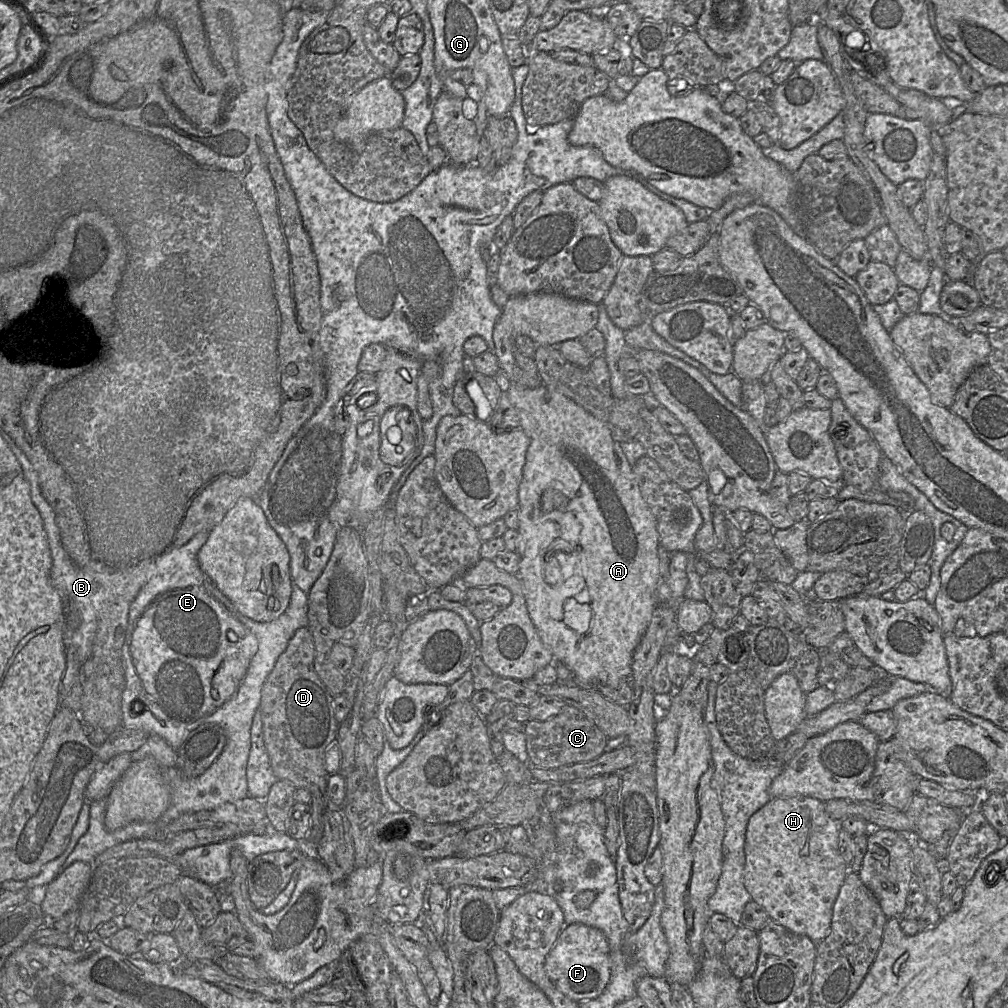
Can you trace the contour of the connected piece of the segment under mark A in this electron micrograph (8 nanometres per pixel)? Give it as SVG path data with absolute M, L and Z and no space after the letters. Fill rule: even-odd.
M510 384L507 393L519 414L521 429L530 439L519 485L516 549L519 570L515 574L521 581L529 616L540 639L552 652L554 662L566 665L579 683L617 688L622 680L631 675L633 652L656 607L656 590L661 583L661 573L655 517L641 495L633 466L623 453L620 442L612 438L603 422L545 384L535 388ZM549 488L559 490L567 497L565 509L549 513L541 510L542 493ZM559 538L570 542L574 551L567 554L549 549L550 544ZM568 598L590 605L591 622L584 634L575 632L563 621L563 605Z

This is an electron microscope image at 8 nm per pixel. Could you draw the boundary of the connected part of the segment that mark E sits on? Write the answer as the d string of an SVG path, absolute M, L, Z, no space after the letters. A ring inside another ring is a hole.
M202 531L197 533L188 543L181 547L170 547L165 550L162 554L154 557L156 568L160 568L158 573L153 576L141 589L134 601L130 606L129 617L128 617L128 627L126 631L125 642L122 648L123 662L125 668L125 678L126 686L123 692L122 698L122 712L123 712L123 726L131 730L141 730L150 735L158 735L162 737L168 745L178 752L180 746L188 737L188 735L195 730L197 727L204 723L214 723L221 726L226 734L227 742L226 745L216 759L216 761L200 776L196 778L186 778L183 776L181 771L177 767L163 768L163 776L165 782L169 788L171 800L168 809L163 813L160 819L156 822L146 823L146 822L133 822L115 831L108 831L105 826L105 815L107 809L107 798L102 798L90 803L90 816L89 816L89 827L84 835L78 840L74 850L67 857L65 862L61 867L61 871L76 861L83 861L88 864L94 865L94 862L98 855L104 852L106 849L113 847L117 844L124 842L136 840L136 839L146 839L155 837L156 834L168 825L171 821L177 819L182 814L188 812L197 812L203 810L212 810L224 803L233 803L241 800L248 796L248 784L247 784L247 765L250 755L251 748L251 726L255 712L260 707L261 693L263 685L272 672L278 657L286 650L290 639L293 637L295 632L305 626L309 626L308 619L308 594L303 592L294 582L292 588L291 599L288 608L285 612L278 618L271 622L258 622L254 621L248 617L242 615L233 605L233 603L217 588L215 583L211 578L202 570L198 562L198 552L205 544L209 537L209 531ZM137 699L138 704L133 711L133 700Z

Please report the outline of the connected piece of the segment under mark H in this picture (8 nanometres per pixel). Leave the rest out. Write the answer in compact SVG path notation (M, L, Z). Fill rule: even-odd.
M791 797L791 798L771 798L769 802L758 810L749 819L746 828L745 837L745 867L743 874L744 886L751 895L752 900L759 904L768 914L770 919L777 924L785 927L789 931L797 935L805 935L809 937L816 945L823 941L831 932L831 923L833 916L833 906L838 897L841 886L850 871L840 852L839 852L839 831L840 823L831 819L825 810L825 804L818 799L812 797Z

